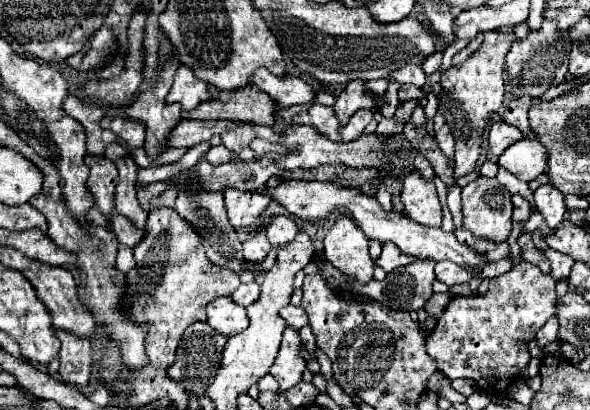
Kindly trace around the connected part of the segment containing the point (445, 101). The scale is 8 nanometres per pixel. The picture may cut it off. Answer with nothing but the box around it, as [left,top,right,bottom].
[438,31,516,177]

